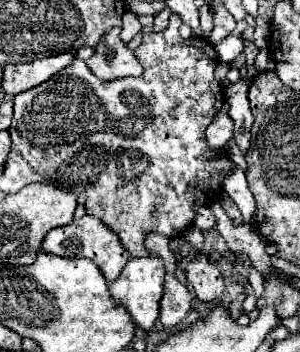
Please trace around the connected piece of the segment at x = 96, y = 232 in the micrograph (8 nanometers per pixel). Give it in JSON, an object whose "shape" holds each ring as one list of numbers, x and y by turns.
{"shape":[[82,216,80,220,72,220,68,226,60,226,50,230,50,234,46,236,46,242,42,242,42,250,50,252,50,254,58,254,58,256,66,256,66,258,90,258,98,264,98,268,102,270,102,274,106,276,108,282,114,282,124,264,128,262,128,254,122,248,122,244,118,242,118,236,108,230,106,224,102,224,98,218,94,216]]}

